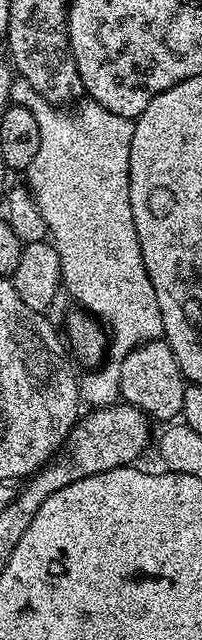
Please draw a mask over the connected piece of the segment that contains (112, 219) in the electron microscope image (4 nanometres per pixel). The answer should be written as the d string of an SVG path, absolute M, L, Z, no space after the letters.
M87 100L85 104L83 109L78 109L75 113L69 113L71 110L66 107L53 110L54 125L43 124L40 151L30 168L25 170L24 177L27 177L25 180L28 188L40 207L40 215L44 215L49 240L60 255L62 289L70 292L82 304L79 306L108 330L109 360L101 367L87 372L90 374L83 376L78 386L79 398L85 404L87 401L87 406L105 407L115 404L120 397L119 363L138 345L157 341L163 336L162 316L160 303L156 303L152 279L148 279L148 271L144 267L128 199L134 121L128 117L112 115L112 111L100 107L95 101Z

